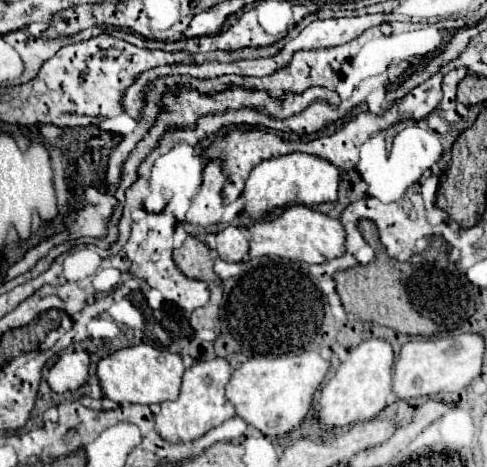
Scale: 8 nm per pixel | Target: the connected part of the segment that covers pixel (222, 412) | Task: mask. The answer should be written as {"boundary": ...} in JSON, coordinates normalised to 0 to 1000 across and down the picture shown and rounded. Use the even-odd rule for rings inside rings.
{"boundary":[[[441,764],[429,773],[405,773],[396,786],[388,786],[376,803],[376,824],[368,854],[331,863],[331,880],[318,893],[318,919],[322,927],[351,944],[396,944],[421,931],[429,919],[454,910],[470,893],[483,889],[483,872],[462,854],[462,820],[474,812],[474,782],[458,764]]]}

